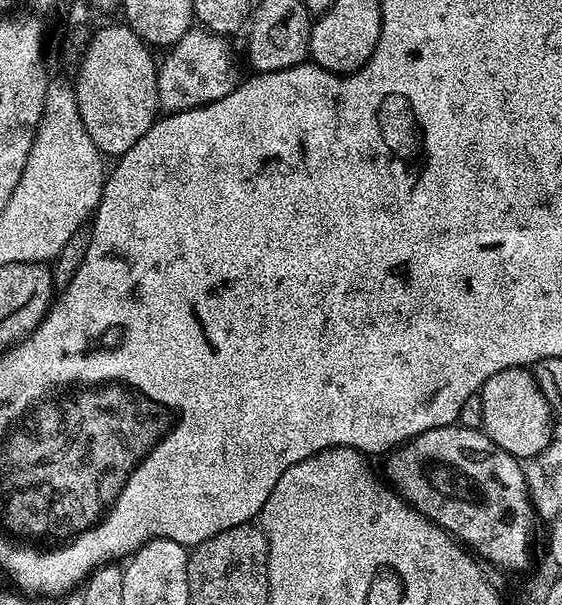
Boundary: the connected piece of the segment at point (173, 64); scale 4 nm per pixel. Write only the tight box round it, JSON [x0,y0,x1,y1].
[155,26,241,113]

